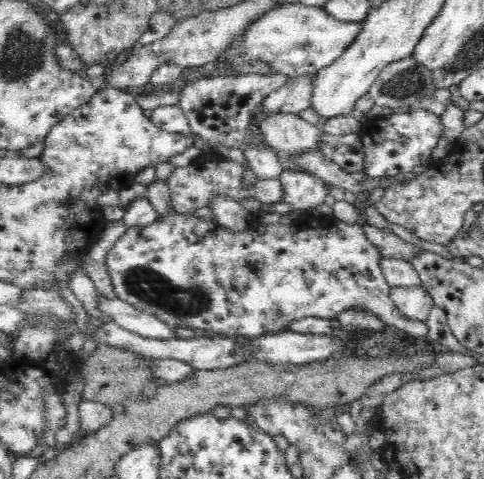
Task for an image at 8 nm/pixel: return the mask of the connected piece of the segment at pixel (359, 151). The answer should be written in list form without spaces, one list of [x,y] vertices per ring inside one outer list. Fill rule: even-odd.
[[[322,133],[321,151],[347,172],[365,172],[365,145],[357,133],[331,136]]]

